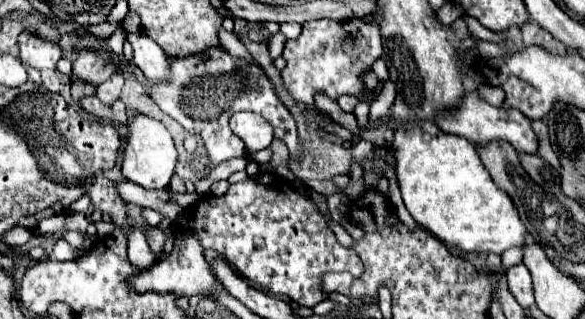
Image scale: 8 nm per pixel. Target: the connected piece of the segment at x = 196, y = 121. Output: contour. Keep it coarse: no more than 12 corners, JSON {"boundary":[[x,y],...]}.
{"boundary":[[223,49],[169,57],[149,95],[201,137],[209,169],[245,157],[235,111],[273,127],[295,159],[295,119],[259,65]]}

